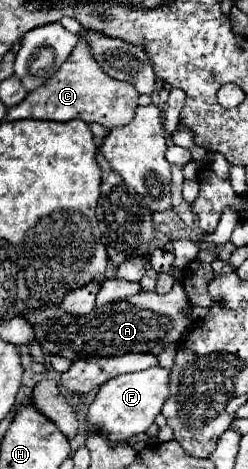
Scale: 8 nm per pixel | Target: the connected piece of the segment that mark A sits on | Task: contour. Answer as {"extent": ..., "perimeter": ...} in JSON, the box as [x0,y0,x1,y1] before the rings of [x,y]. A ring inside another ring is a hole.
{"extent":[21,281,191,361],"perimeter":[[[175,281],[173,289],[167,295],[139,291],[115,303],[95,307],[91,313],[81,317],[63,311],[61,305],[23,311],[21,317],[33,327],[35,339],[49,355],[61,355],[69,361],[77,361],[89,357],[149,353],[155,345],[179,343],[179,339],[183,339],[187,327],[191,325],[191,321],[183,315],[183,307],[191,307],[191,303],[187,303],[183,285]]]}

